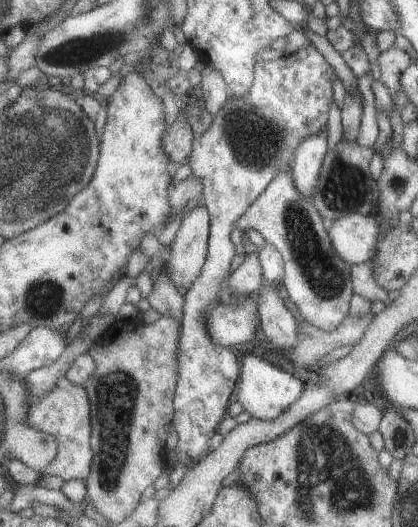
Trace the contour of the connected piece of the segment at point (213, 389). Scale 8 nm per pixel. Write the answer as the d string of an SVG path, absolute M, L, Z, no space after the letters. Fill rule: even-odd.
M305 46L296 53L277 60L259 60L255 68L255 83L246 96L234 97L213 117L211 127L203 134L196 135L192 154L188 161L192 173L204 184L201 202L208 208L211 217L209 235L208 261L204 264L200 276L185 296L184 319L179 340L179 382L175 391L174 430L178 432L179 442L176 446L178 462L194 467L210 453L210 440L218 433L220 424L228 413L236 395L241 376L240 364L232 348L220 346L212 340L211 329L208 328L208 312L221 303L220 296L226 280L232 274L232 262L235 260L236 246L231 240L232 228L256 202L256 198L270 186L274 176L282 170L288 170L294 164L296 148L300 147L308 136L324 131L328 124L328 112L334 104L334 80L336 72L326 62L326 58L314 48Z

